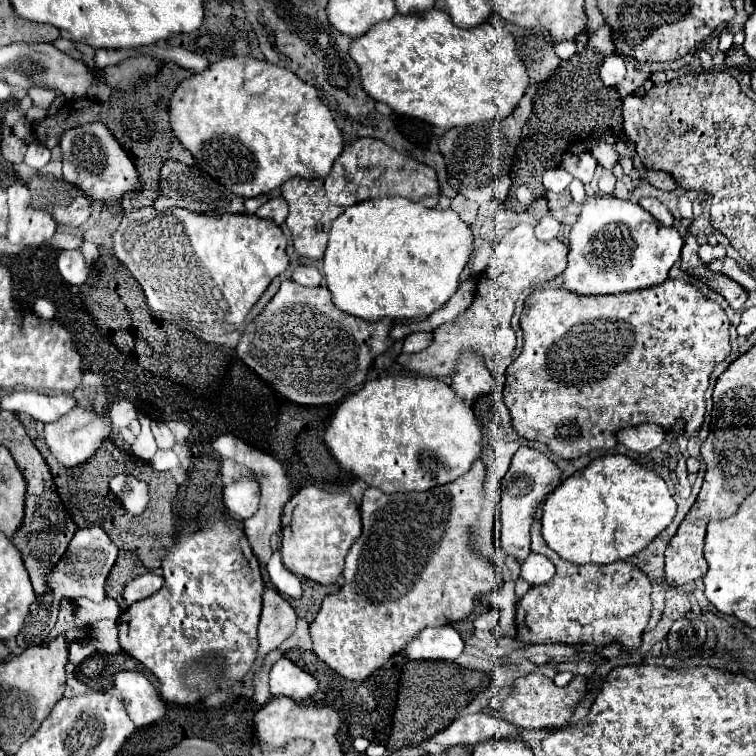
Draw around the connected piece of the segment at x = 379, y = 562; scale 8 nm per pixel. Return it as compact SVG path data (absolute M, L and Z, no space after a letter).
M479 460L459 480L427 492L385 494L371 486L365 490L365 504L361 502L361 510L365 506L363 534L351 546L345 558L345 584L337 594L323 600L321 612L309 626L313 652L319 660L323 660L343 678L365 680L393 654L397 654L403 642L413 638L421 628L445 626L467 618L473 610L475 598L499 586L501 578L497 570L473 550L469 532L469 528L477 524L477 512L483 504L483 480L485 466Z

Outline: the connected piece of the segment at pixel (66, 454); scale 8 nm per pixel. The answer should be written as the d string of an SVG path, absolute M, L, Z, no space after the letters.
M73 408L61 420L45 424L43 436L51 454L57 458L57 462L65 468L75 468L75 466L87 464L99 452L101 442L109 436L109 424L101 416L95 416L81 408Z

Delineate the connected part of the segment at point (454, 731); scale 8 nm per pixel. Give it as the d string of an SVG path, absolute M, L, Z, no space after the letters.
M469 714L455 718L445 730L437 732L429 742L437 742L443 746L455 746L455 744L477 744L491 738L505 738L505 736L519 736L517 728L501 718L495 718L491 714Z

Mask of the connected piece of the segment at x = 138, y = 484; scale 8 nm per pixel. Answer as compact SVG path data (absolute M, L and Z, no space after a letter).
M129 472L117 474L109 480L109 490L119 498L123 510L129 516L141 516L149 504L149 486L147 482L137 480Z

